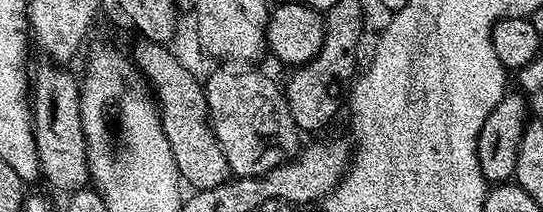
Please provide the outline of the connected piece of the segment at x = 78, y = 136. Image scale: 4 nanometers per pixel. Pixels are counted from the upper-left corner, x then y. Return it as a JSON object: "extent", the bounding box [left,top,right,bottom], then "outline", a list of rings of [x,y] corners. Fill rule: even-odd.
{"extent":[31,62,90,194],"outline":[[[44,62],[31,76],[31,105],[35,148],[41,163],[40,175],[55,189],[72,194],[90,181],[86,140],[82,128],[80,83],[64,67]]]}

